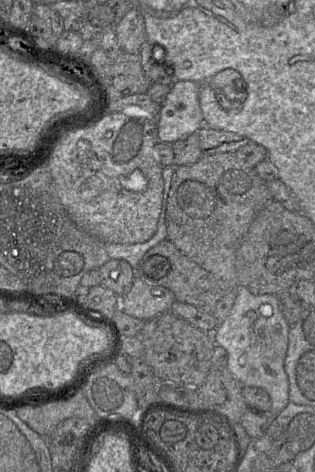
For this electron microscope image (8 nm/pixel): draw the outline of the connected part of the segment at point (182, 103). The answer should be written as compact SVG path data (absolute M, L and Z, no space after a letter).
M175 81L172 84L157 118L159 141L173 144L197 133L204 125L199 90L200 84L192 81Z

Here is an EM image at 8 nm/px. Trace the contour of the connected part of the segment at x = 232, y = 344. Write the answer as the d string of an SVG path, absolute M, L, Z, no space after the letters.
M238 285L238 295L229 315L212 333L215 344L227 352L227 369L241 385L267 391L271 398L271 418L290 402L289 381L284 367L290 328L278 307L276 295L254 295Z

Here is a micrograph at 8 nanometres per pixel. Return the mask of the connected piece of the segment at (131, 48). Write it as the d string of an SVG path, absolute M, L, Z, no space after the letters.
M136 8L128 10L114 31L122 52L138 54L146 42L144 18Z

